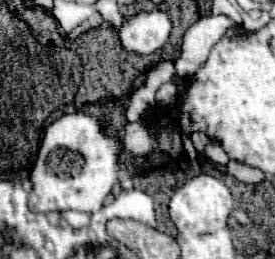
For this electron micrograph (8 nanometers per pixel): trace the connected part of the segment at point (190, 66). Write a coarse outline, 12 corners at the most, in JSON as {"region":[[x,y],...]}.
{"region":[[229,16],[193,22],[175,60],[177,76],[191,78],[209,50],[241,26]]}

